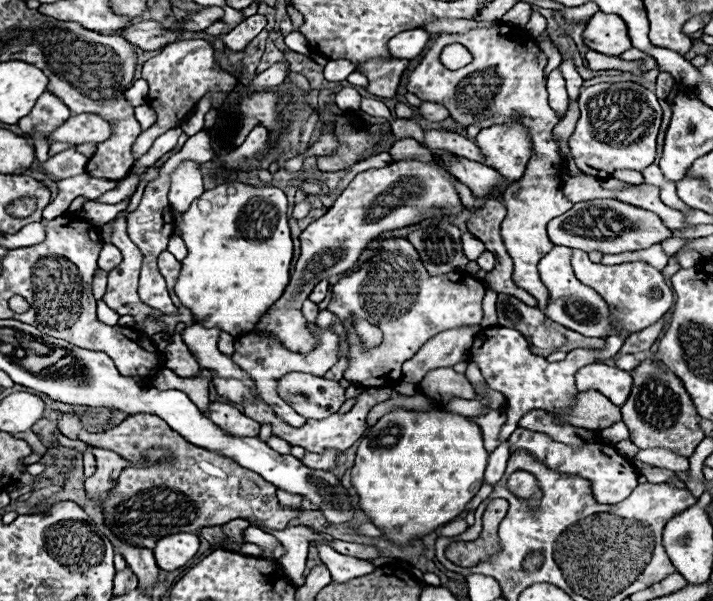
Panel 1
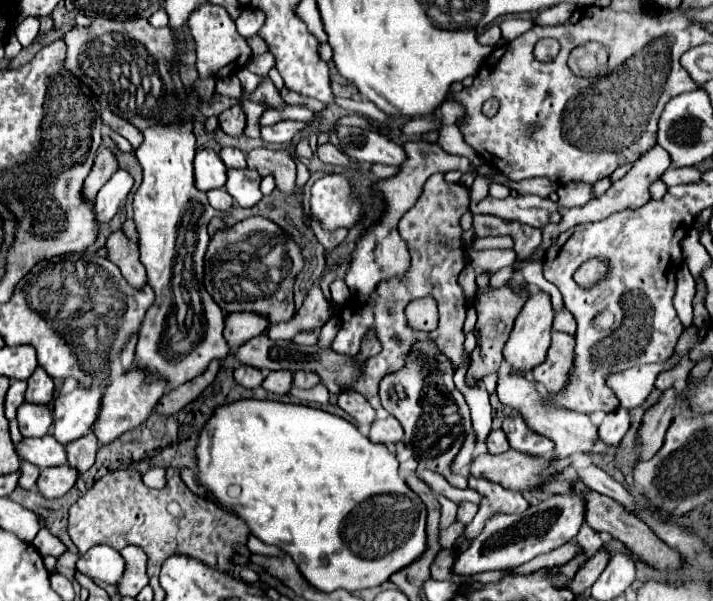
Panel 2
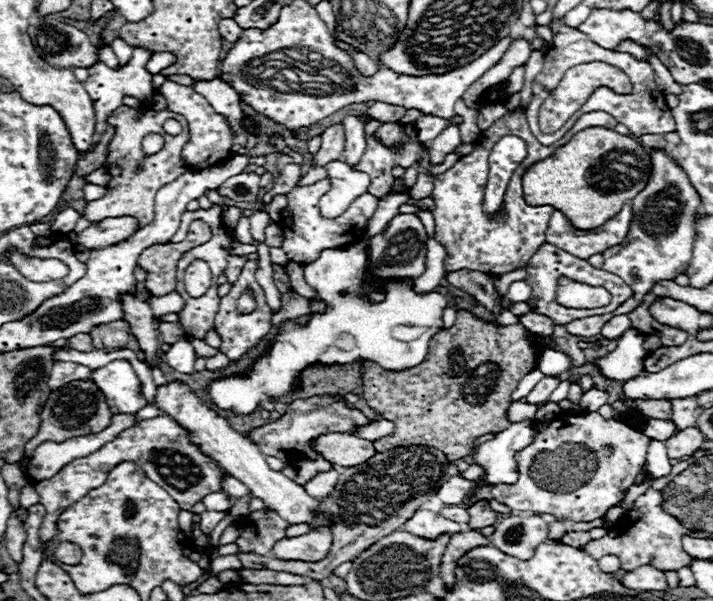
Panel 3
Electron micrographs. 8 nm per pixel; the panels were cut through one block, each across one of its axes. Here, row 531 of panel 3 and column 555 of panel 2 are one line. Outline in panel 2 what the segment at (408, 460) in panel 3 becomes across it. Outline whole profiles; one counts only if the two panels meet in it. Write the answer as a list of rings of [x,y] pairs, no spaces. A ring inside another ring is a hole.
[[[554,332],[546,360],[536,368],[532,368],[534,380],[544,384],[544,388],[552,396],[564,392],[564,388],[568,386],[570,372],[574,370],[574,346],[576,346],[574,336]]]

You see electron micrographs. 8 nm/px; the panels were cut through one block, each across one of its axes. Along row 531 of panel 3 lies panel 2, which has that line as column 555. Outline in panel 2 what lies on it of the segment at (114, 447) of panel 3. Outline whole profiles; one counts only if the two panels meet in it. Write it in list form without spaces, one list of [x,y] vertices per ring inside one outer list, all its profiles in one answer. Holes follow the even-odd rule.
[[[544,38],[542,44],[538,44],[538,46],[534,48],[534,54],[536,54],[536,58],[538,58],[540,62],[548,62],[548,60],[552,60],[552,58],[558,54],[558,50],[560,50],[558,40],[554,40],[554,38]]]

